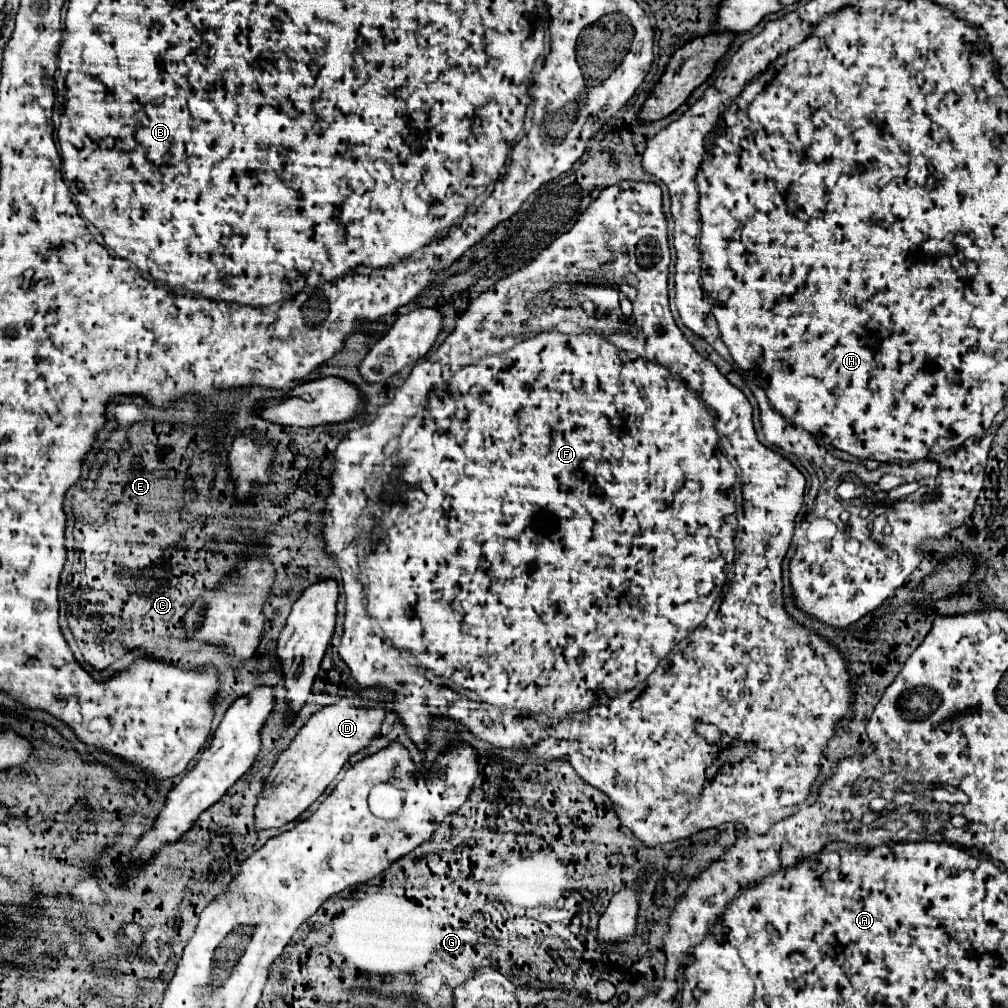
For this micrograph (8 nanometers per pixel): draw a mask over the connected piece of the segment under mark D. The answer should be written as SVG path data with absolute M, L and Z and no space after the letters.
M340 698L334 706L326 706L322 710L318 710L302 728L300 732L296 734L296 738L292 740L292 744L280 754L278 762L274 764L272 772L268 774L266 778L266 788L270 790L262 790L260 796L258 796L258 802L256 802L256 810L254 810L254 824L256 828L262 828L262 830L268 830L268 828L282 828L284 824L288 822L294 822L312 802L316 802L316 798L326 790L326 786L336 778L336 774L342 770L342 766L346 764L346 760L362 750L364 746L370 744L370 740L374 738L374 734L380 730L382 722L384 722L384 716L386 712L376 706L376 708L356 708L352 706L354 698Z

